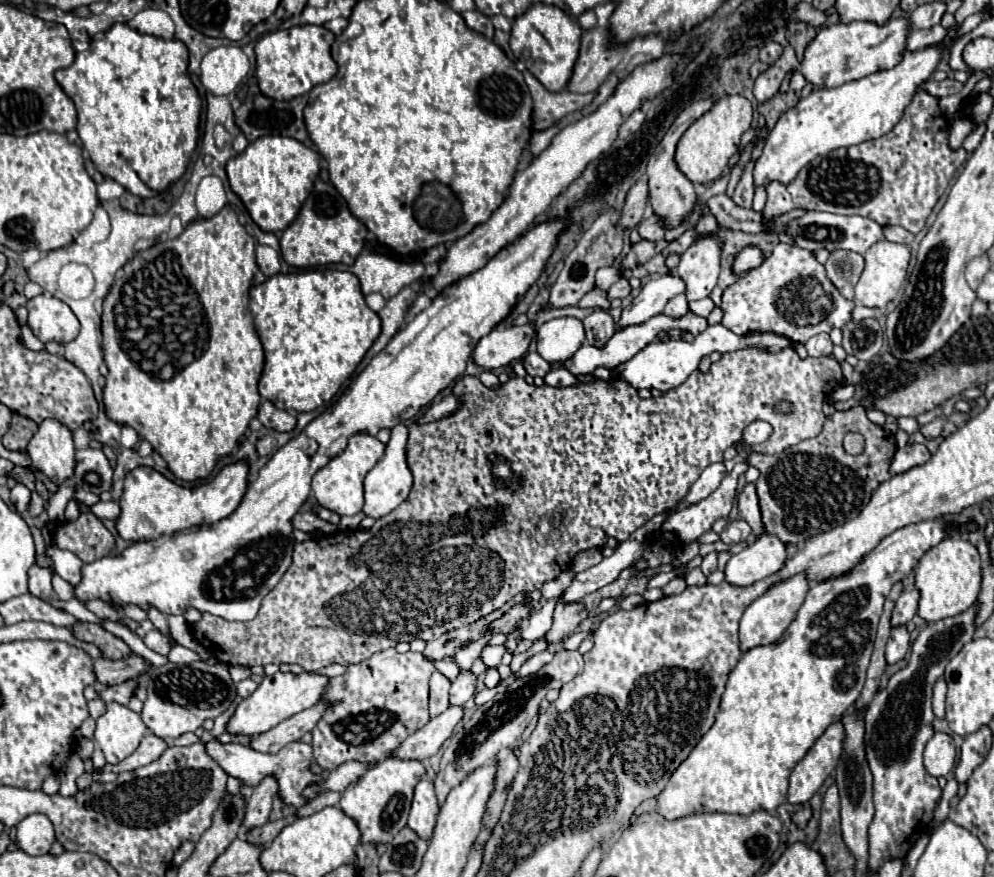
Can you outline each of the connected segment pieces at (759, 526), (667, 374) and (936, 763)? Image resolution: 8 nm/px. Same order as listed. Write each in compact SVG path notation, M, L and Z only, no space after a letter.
M755 483L745 485L745 489L741 491L741 495L737 499L737 507L739 507L741 519L745 519L751 525L755 535L761 535L763 533L763 521L761 521L759 499L757 499L757 493L755 493Z
M709 325L703 333L695 335L695 339L691 343L685 341L685 339L667 339L667 341L653 341L653 343L649 343L633 359L629 359L627 363L619 365L617 373L629 385L633 385L635 389L647 387L647 389L669 391L673 387L679 387L683 381L687 381L687 377L699 367L701 359L711 355L713 351L727 353L727 351L743 349L743 347L759 347L769 351L781 351L789 343L789 339L774 333L751 333L746 335L746 337L737 337L735 333L727 333L727 329L723 325Z
M935 733L923 753L923 765L929 775L945 777L955 767L955 743L951 735Z

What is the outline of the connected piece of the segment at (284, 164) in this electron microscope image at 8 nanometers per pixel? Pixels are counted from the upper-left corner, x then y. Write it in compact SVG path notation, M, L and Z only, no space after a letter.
M259 137L227 163L227 179L233 193L243 201L251 219L263 231L283 231L297 217L303 201L319 175L319 153L291 137Z

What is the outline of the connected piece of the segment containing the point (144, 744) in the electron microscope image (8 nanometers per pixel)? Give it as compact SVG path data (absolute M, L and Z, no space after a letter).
M147 733L133 755L129 755L127 759L123 759L119 765L109 765L107 763L103 767L103 771L113 771L113 773L119 773L119 771L135 771L135 769L139 769L143 765L149 765L151 761L159 759L165 753L167 747L169 745L161 737L157 737L153 733Z

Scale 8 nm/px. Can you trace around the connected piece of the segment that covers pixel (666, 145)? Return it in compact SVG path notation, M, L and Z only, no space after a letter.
M707 97L707 101L693 101L689 107L683 109L683 113L679 113L679 117L673 121L671 129L665 133L663 141L657 145L655 153L649 157L649 163L647 163L647 175L649 175L649 199L651 199L651 205L653 205L653 211L663 217L665 225L669 229L677 227L681 223L681 219L693 209L695 205L695 189L693 189L693 183L679 171L677 163L675 163L675 149L677 149L677 143L681 139L681 135L689 129L689 125L693 121L697 121L703 113L707 113L715 103L715 97Z

